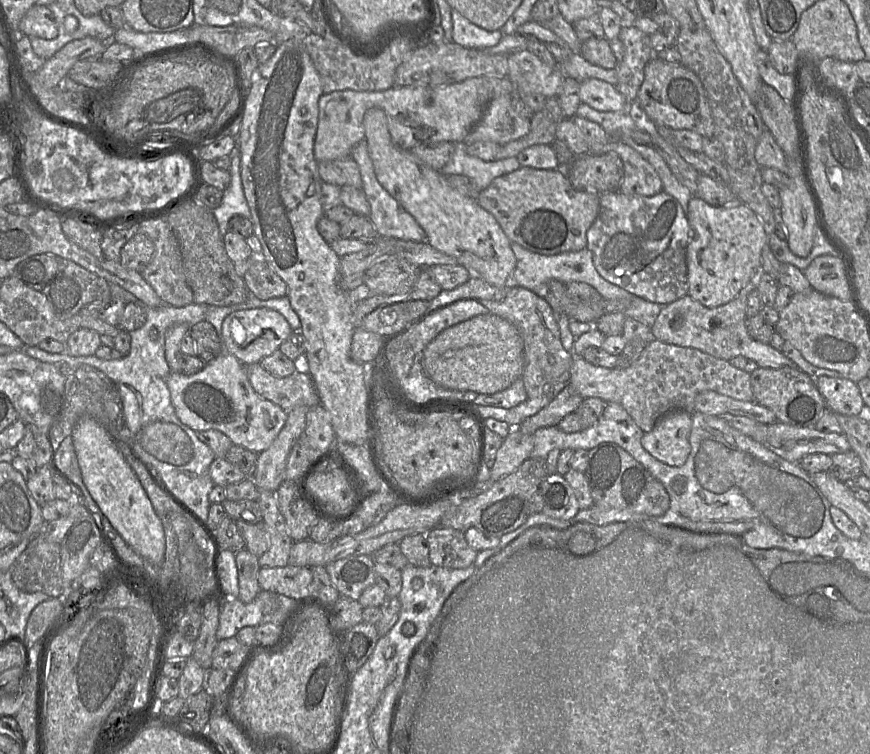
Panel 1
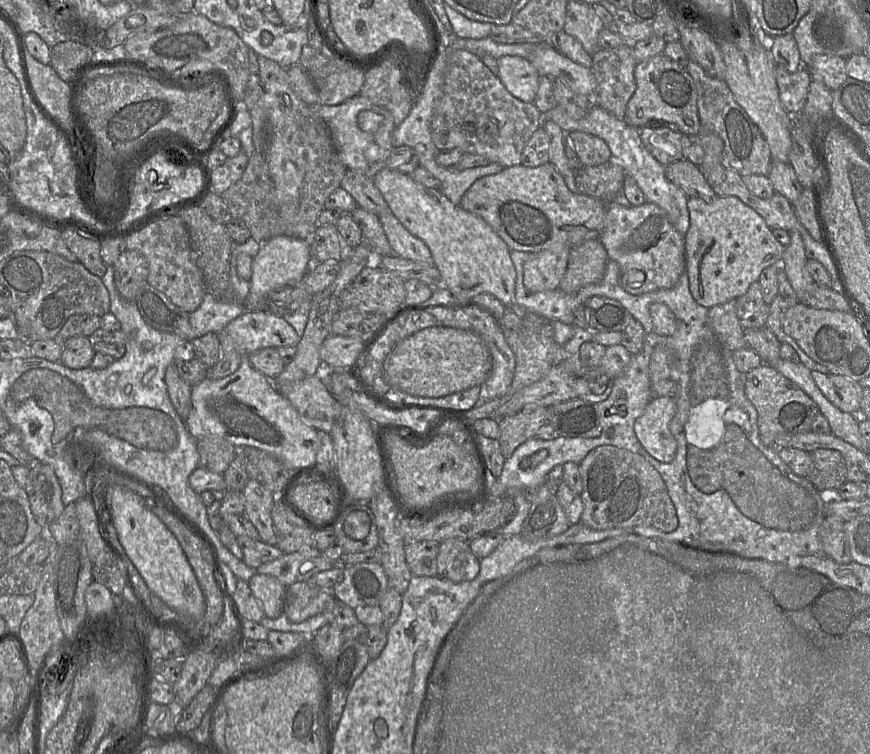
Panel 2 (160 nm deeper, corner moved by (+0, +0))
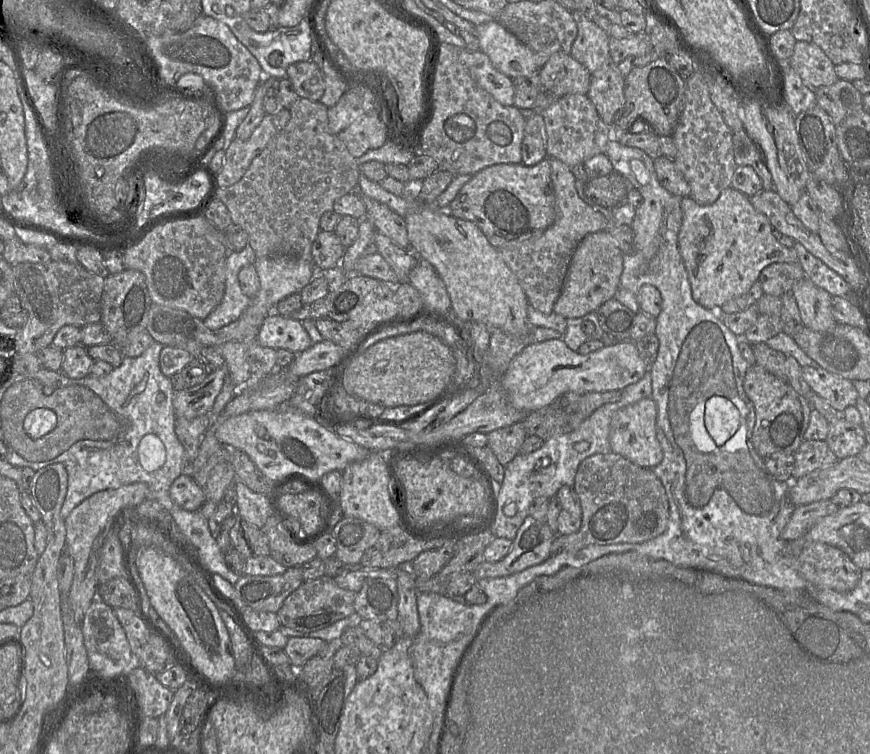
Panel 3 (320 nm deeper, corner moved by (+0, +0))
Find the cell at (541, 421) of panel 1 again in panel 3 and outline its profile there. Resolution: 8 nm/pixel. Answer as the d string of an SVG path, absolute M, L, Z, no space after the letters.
M524 424L496 429L487 434L487 446L493 451L498 461L505 467L519 454L520 448L527 438Z

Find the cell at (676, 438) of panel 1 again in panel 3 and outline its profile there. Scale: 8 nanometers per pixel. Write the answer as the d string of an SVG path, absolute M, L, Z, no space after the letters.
M652 397L641 399L615 412L610 424L611 451L644 468L652 469L660 464L664 454L656 434L657 415L657 405Z

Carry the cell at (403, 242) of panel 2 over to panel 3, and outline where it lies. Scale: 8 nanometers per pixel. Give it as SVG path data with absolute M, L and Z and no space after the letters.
M418 259L407 281L420 293L423 308L419 314L431 320L449 324L452 319L446 314L451 310L449 294L434 267L423 259Z

